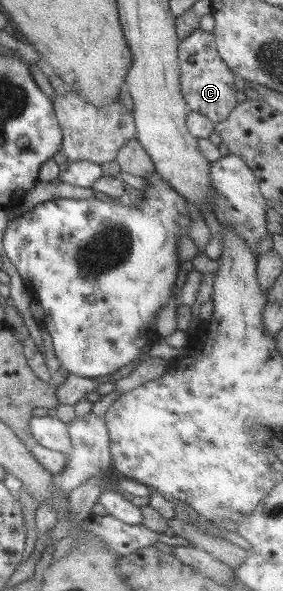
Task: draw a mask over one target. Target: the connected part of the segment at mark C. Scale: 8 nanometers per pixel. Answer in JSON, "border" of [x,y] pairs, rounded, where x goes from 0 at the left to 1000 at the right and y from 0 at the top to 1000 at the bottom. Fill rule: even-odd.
{"border":[[[707,47],[661,58],[661,64],[629,69],[633,98],[633,154],[675,188],[717,193],[746,206],[763,208],[809,196],[823,181],[848,171],[848,161],[827,149],[823,125],[760,85],[749,54]]]}

